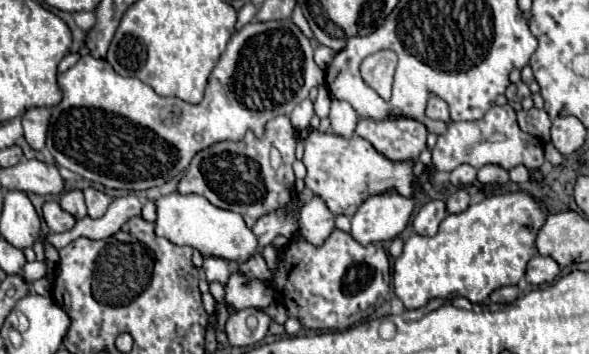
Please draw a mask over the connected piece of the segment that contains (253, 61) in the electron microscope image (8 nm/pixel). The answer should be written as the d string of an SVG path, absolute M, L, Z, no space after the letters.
M291 20L249 22L235 32L209 76L203 102L195 106L179 98L157 96L155 90L141 80L119 76L107 60L81 56L73 68L59 74L63 102L53 108L51 126L47 132L47 150L59 166L65 166L91 182L99 182L105 188L133 192L147 190L179 176L183 170L187 170L197 152L217 142L241 140L247 130L261 136L265 122L279 114L289 116L291 110L309 96L313 86L323 84L323 76L325 72L313 60L311 42Z

